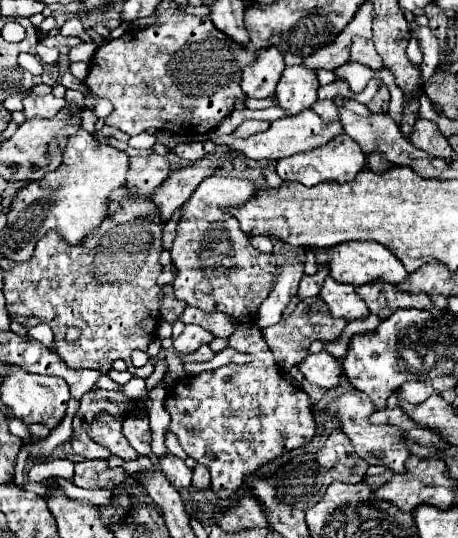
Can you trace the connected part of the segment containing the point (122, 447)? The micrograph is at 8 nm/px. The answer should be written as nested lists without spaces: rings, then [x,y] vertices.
[[[103,411],[95,417],[95,423],[91,423],[89,435],[91,439],[95,439],[95,443],[107,447],[113,455],[125,461],[139,459],[139,453],[135,453],[135,449],[123,437],[121,425],[123,425],[123,419],[115,419],[115,415],[107,415],[107,411]]]

